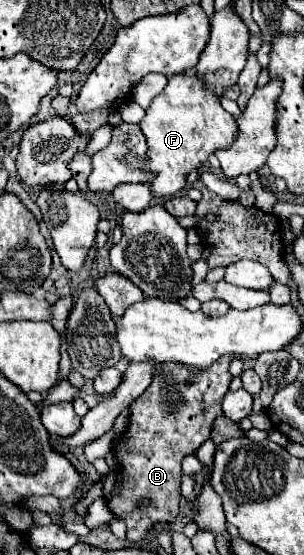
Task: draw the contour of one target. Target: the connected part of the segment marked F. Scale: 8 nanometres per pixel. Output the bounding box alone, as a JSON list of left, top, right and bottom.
[139,73,237,197]

